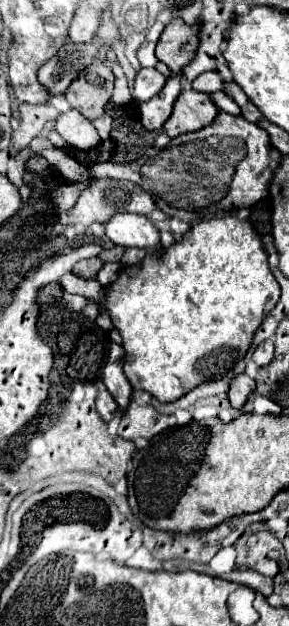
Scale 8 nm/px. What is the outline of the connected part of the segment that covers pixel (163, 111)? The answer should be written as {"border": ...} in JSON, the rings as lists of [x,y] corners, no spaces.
{"border":[[[171,75],[167,79],[165,87],[159,91],[159,95],[155,95],[147,103],[139,105],[141,125],[149,131],[159,131],[163,127],[165,119],[169,119],[173,103],[179,93],[181,93],[181,75]]]}

